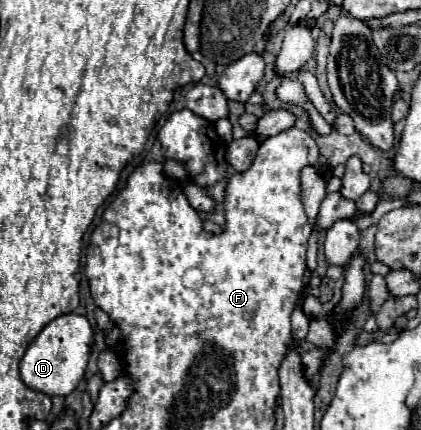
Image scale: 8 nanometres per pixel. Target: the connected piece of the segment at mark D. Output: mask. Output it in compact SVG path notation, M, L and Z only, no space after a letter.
M64 314L44 326L44 330L36 336L36 340L28 346L22 362L20 362L20 378L22 382L46 396L68 396L78 382L84 378L86 364L90 358L92 346L92 328L86 316Z

